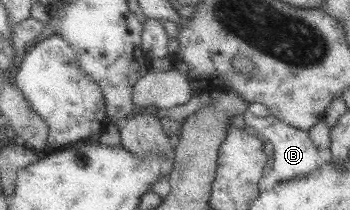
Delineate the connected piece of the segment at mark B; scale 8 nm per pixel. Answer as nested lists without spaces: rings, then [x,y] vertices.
[[[242,112],[244,123],[247,129],[253,132],[257,137],[262,140],[267,140],[271,143],[273,162],[272,170],[277,177],[277,184],[281,182],[288,182],[295,177],[303,177],[313,173],[313,170],[323,165],[317,148],[307,136],[306,130],[301,130],[285,124],[285,122],[275,118],[273,115],[267,115],[263,118],[253,116],[250,112]]]

